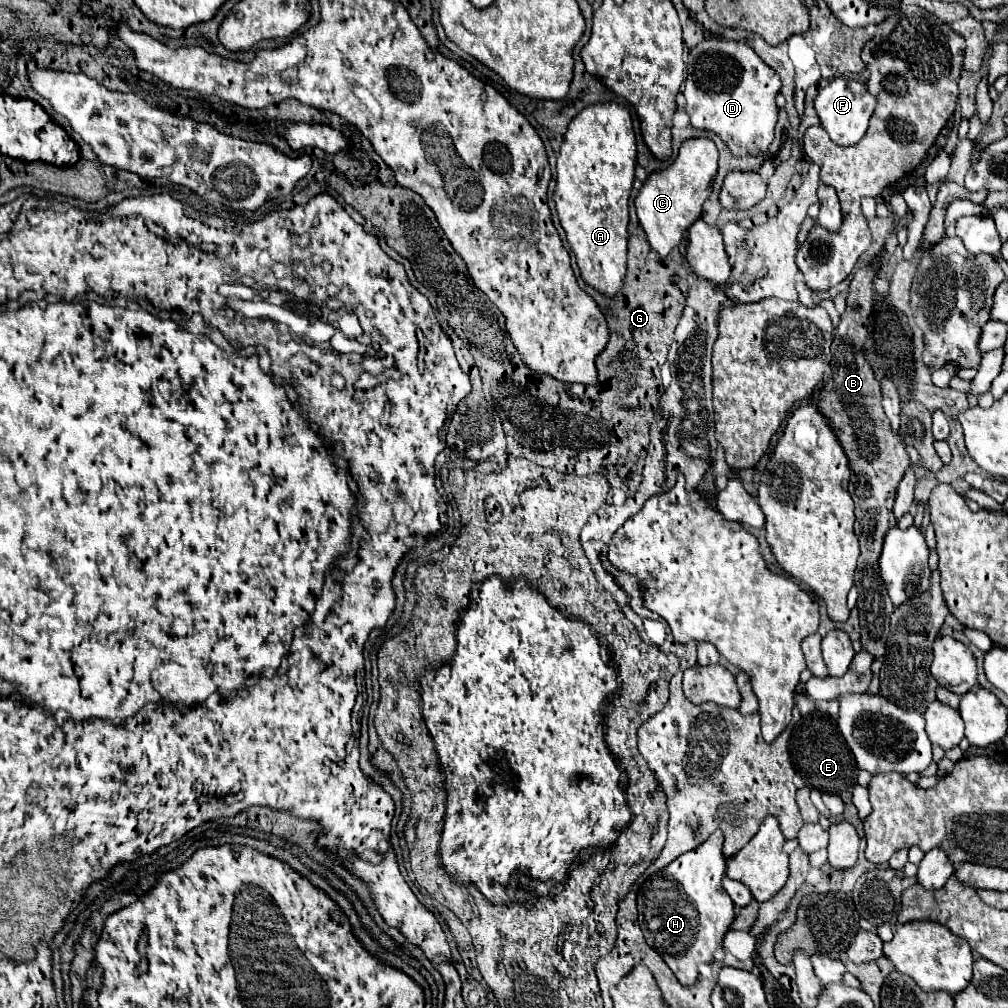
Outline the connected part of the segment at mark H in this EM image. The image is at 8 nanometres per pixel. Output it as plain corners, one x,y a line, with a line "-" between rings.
716,830
704,844
646,878
638,890
638,922
644,938
684,986
696,982
698,964
714,960
714,952
722,946
722,938
734,920
734,902
722,888
724,872
722,832

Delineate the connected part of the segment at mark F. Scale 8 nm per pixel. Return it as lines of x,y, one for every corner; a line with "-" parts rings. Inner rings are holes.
844,76
832,80
826,88
822,88
816,96
816,102
814,102
816,112
820,116
820,122
826,128
826,132
830,134
832,142
836,142
838,146
844,146
844,148
862,140
862,136
868,130
868,122
874,114
876,104
878,104
876,96
872,96
864,84
850,80
850,78
844,78

